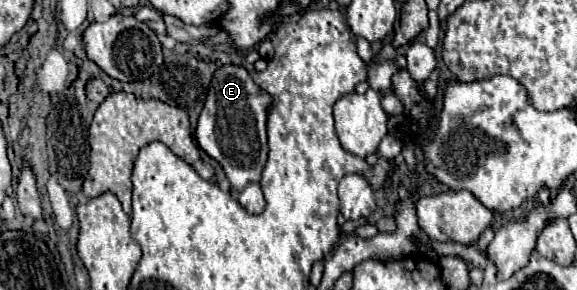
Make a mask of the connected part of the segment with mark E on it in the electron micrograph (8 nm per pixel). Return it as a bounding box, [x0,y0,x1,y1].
[194,65,272,191]

